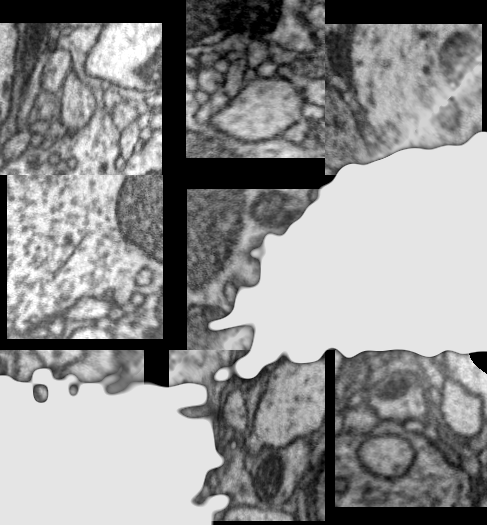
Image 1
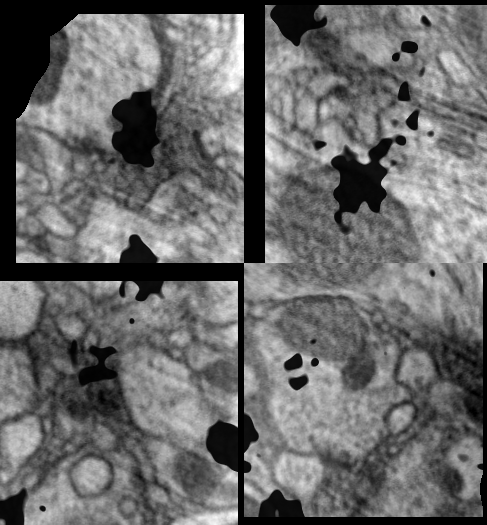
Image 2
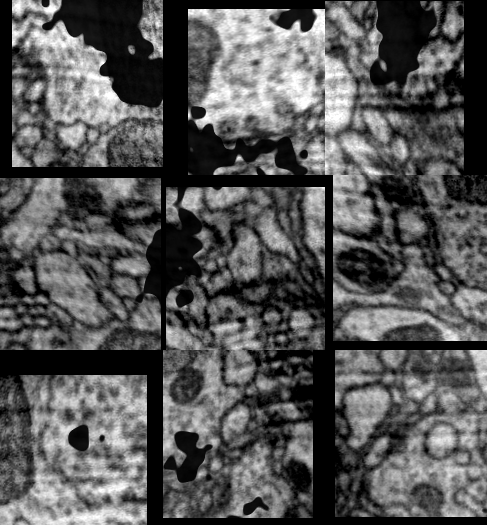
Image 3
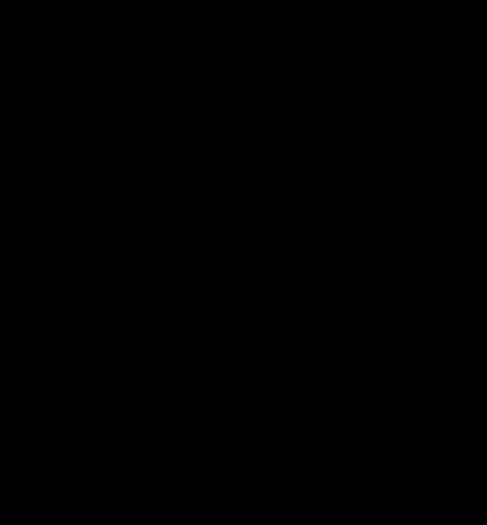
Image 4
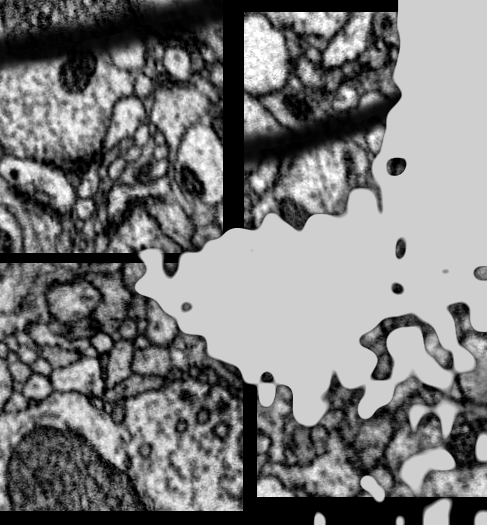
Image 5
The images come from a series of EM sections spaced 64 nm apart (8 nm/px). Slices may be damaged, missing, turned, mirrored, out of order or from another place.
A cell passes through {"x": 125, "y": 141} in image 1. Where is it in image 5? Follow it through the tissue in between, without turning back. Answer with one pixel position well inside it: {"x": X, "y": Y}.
{"x": 120, "y": 366}

